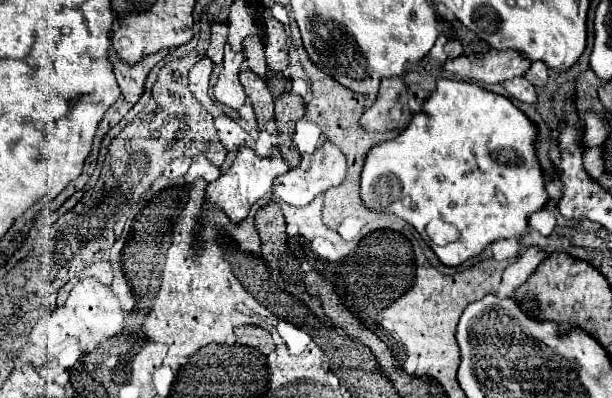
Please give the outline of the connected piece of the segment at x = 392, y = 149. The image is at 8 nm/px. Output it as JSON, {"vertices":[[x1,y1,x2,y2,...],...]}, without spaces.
{"vertices":[[439,79,437,89,423,103,421,111,413,115,411,123,395,137,381,145,375,145,365,155,361,171,361,201,367,209,391,213,405,219,425,239,425,225,441,217,453,223,461,233,461,239,439,247,431,241,429,247,443,265,457,267,463,261,479,255,485,245,499,239,519,239,527,233,527,219,539,211,547,201,543,187,543,175,535,157,535,125,503,95,491,93,477,83]]}

